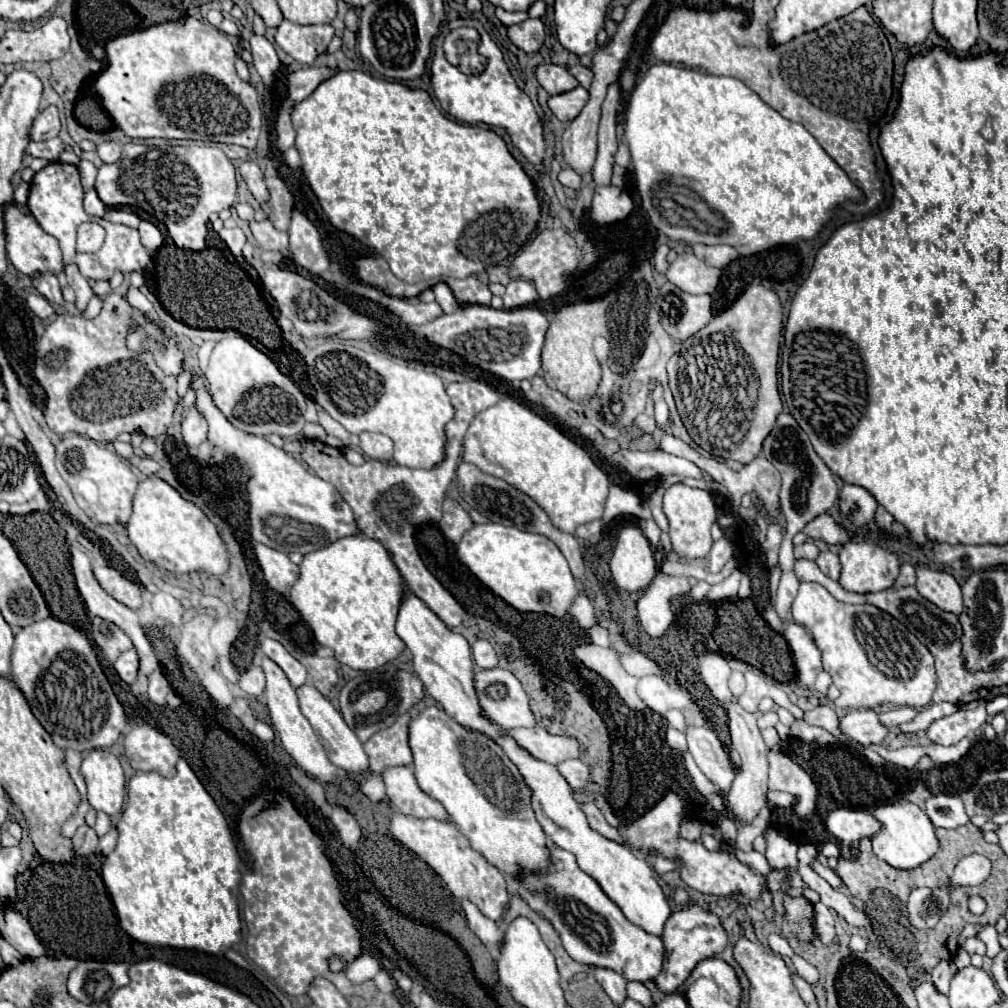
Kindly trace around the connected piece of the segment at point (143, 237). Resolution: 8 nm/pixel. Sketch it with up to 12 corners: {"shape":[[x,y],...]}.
{"shape":[[142,220],[140,242],[150,254],[164,244],[160,230]]}

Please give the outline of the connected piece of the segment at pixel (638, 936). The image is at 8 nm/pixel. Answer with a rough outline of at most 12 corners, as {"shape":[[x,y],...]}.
{"shape":[[550,844],[558,870],[518,882],[550,918],[566,952],[648,984],[664,960],[660,938],[622,910]]}

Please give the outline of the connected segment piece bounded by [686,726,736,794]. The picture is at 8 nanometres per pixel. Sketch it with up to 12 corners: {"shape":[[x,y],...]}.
{"shape":[[710,726],[686,738],[696,766],[728,794],[736,776]]}

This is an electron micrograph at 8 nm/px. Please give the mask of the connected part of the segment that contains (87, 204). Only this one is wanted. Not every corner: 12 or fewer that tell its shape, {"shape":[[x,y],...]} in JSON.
{"shape":[[96,190],[86,192],[84,210],[90,216],[106,214]]}

